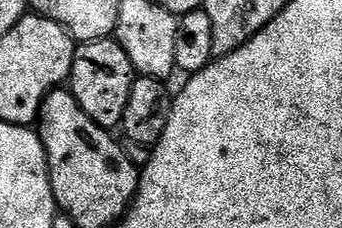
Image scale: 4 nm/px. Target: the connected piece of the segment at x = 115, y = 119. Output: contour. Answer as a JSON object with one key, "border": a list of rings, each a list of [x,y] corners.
{"border":[[[115,37],[99,38],[93,42],[82,42],[76,47],[70,89],[78,100],[82,112],[94,120],[103,130],[112,132],[123,123],[126,100],[130,100],[134,71],[130,56],[121,48]]]}

